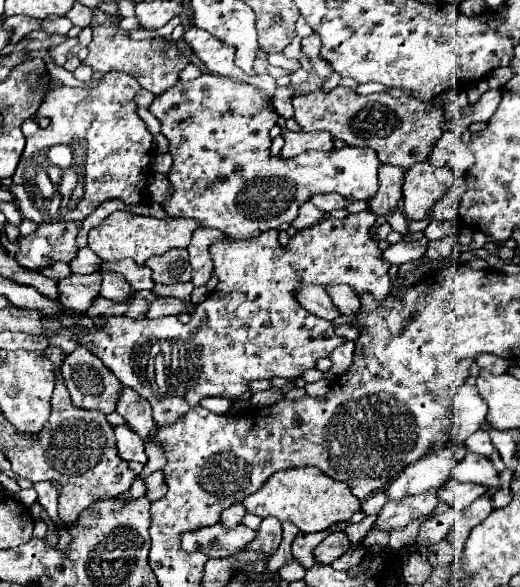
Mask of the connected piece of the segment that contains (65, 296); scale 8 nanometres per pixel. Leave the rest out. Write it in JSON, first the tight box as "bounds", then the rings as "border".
{"bounds":[59,271,101,313],"border":[[[95,271],[91,275],[77,275],[59,281],[59,293],[61,293],[61,305],[65,309],[81,311],[85,313],[89,309],[89,303],[99,297],[101,291],[101,273]]]}

